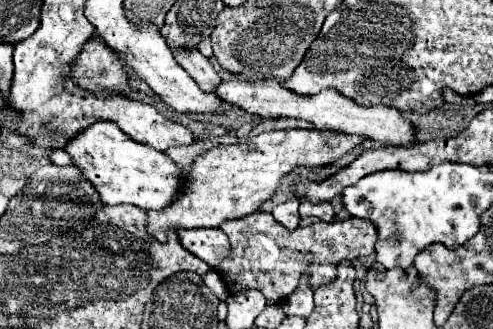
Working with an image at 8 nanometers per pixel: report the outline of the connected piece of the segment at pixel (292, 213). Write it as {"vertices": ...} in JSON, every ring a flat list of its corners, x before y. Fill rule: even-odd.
{"vertices":[[290,199,290,201,282,203,282,205,276,205,276,207,272,209,272,215,274,215,276,221,282,223,286,229,296,229,298,223,300,223,298,205,300,205,298,199]]}

